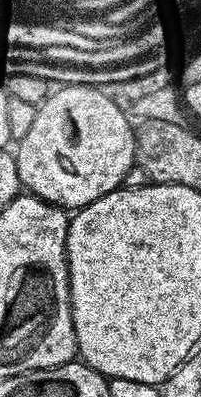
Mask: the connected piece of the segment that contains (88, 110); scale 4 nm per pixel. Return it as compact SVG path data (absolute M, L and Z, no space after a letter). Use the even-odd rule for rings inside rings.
M69 83L63 84L56 92L49 97L46 101L43 101L41 105L38 106L38 114L36 115L36 120L32 122L32 127L30 130L28 130L28 135L24 135L21 137L21 139L17 142L18 149L16 148L16 158L17 158L17 165L18 165L18 173L19 173L19 179L21 181L21 188L25 190L27 193L32 193L34 196L39 197L40 199L44 199L48 203L52 203L53 205L59 205L60 208L65 209L67 211L77 211L80 209L83 209L88 203L92 203L96 199L100 199L104 195L108 195L110 192L112 192L114 189L120 189L123 188L122 180L124 179L124 175L128 175L128 171L132 168L135 168L136 162L134 159L134 138L136 136L135 130L132 128L130 129L130 121L131 118L128 116L126 118L126 113L124 110L121 109L120 106L117 105L116 102L113 101L112 98L109 97L109 92L103 91L101 88L95 87L93 85L72 85Z

